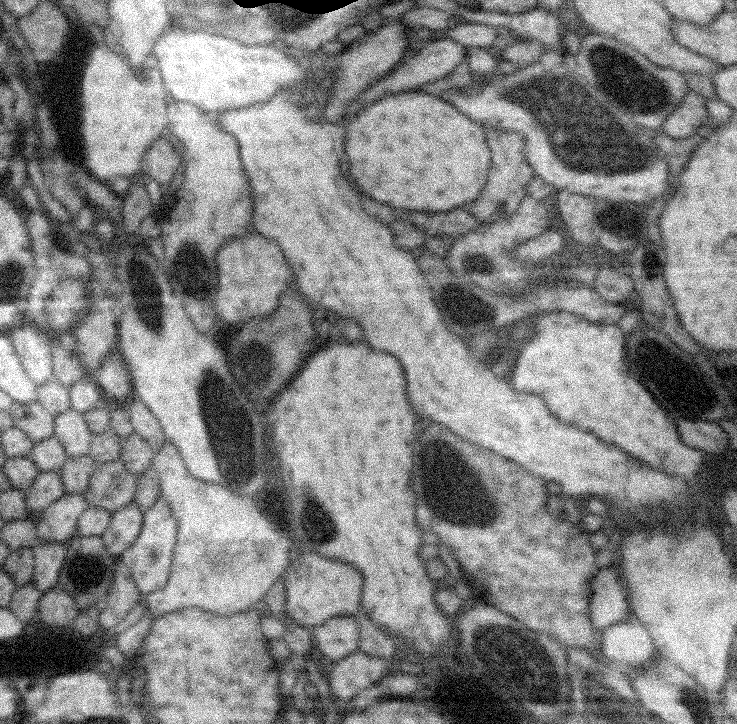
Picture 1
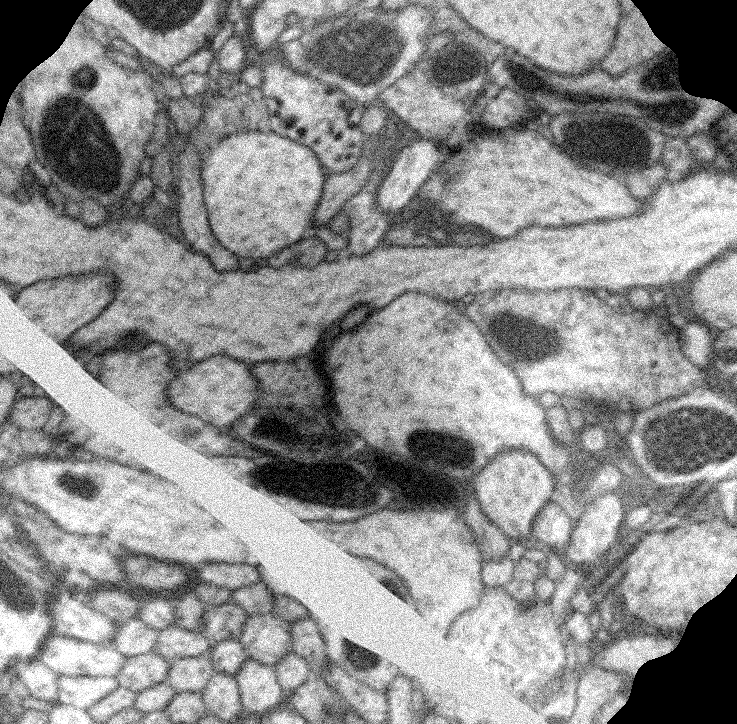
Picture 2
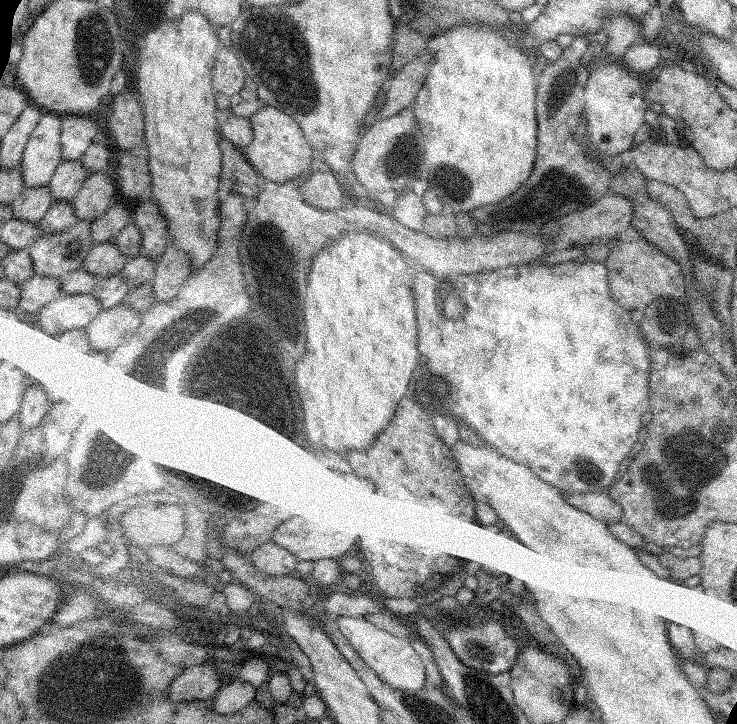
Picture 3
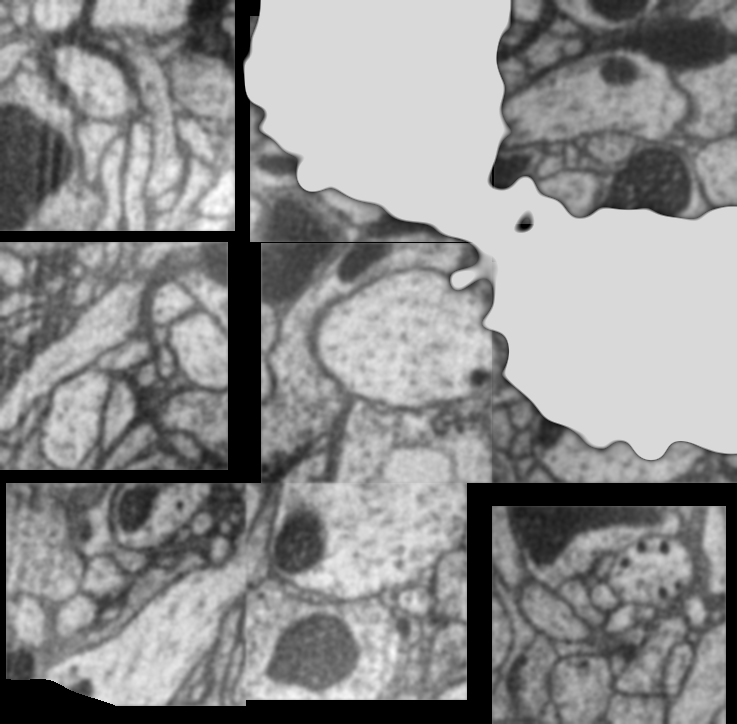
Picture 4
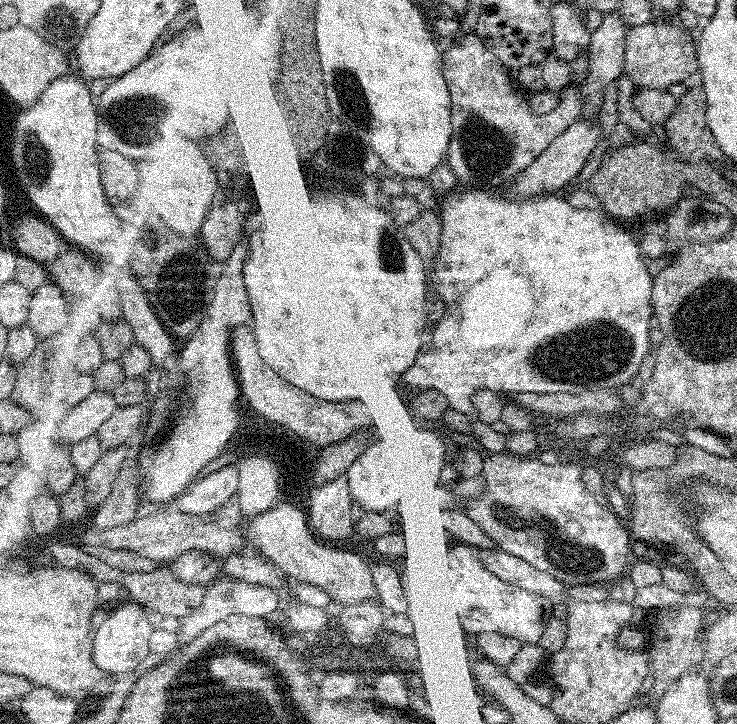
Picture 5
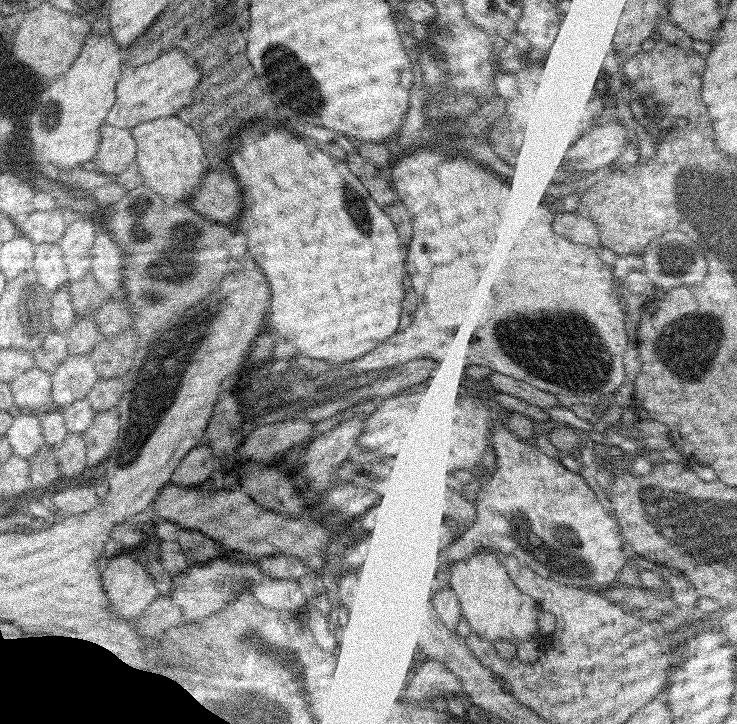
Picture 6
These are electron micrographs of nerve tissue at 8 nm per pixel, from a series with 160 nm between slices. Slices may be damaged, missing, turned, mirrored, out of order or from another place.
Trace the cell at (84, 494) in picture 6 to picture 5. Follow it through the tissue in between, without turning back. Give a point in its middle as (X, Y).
(166, 534)

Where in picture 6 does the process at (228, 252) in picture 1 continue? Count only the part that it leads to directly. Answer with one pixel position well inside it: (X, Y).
(174, 163)

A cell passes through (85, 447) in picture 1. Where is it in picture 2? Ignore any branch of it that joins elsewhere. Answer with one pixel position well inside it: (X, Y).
(173, 643)

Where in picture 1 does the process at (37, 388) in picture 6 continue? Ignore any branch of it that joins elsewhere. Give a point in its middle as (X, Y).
(47, 489)

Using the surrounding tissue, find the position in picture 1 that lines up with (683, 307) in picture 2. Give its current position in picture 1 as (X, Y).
(612, 545)

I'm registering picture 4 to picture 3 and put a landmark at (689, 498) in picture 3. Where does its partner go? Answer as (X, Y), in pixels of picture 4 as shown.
(270, 665)

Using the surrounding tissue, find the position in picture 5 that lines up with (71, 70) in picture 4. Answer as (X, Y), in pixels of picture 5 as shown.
(99, 694)

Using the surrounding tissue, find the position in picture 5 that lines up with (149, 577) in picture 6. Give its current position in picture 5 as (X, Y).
(150, 600)

